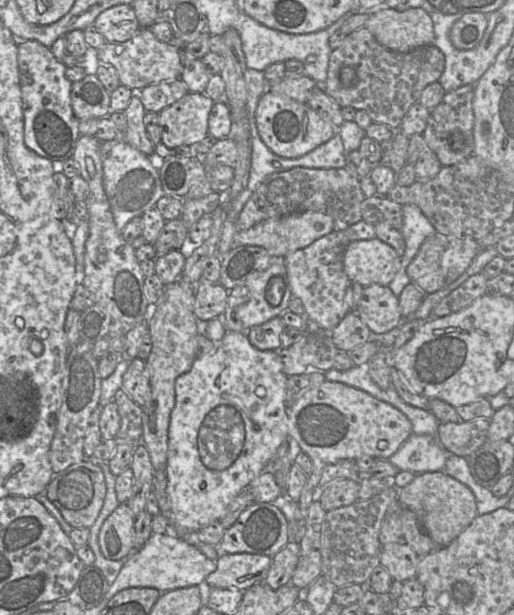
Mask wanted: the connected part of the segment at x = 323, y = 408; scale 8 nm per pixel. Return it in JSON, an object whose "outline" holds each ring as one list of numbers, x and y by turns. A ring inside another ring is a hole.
{"outline":[[327,380,318,386,301,390,300,396,293,406,287,409,287,417,289,437,297,441,302,452,310,457,313,464,312,473,308,476,298,500,298,511,288,526,289,542,300,544,306,532,307,516,309,507,313,503,313,493,319,485,323,469,340,460,357,460,361,457,372,457,375,462,388,460,413,434,413,428,406,415,394,406,378,400,360,389,341,382]]}

